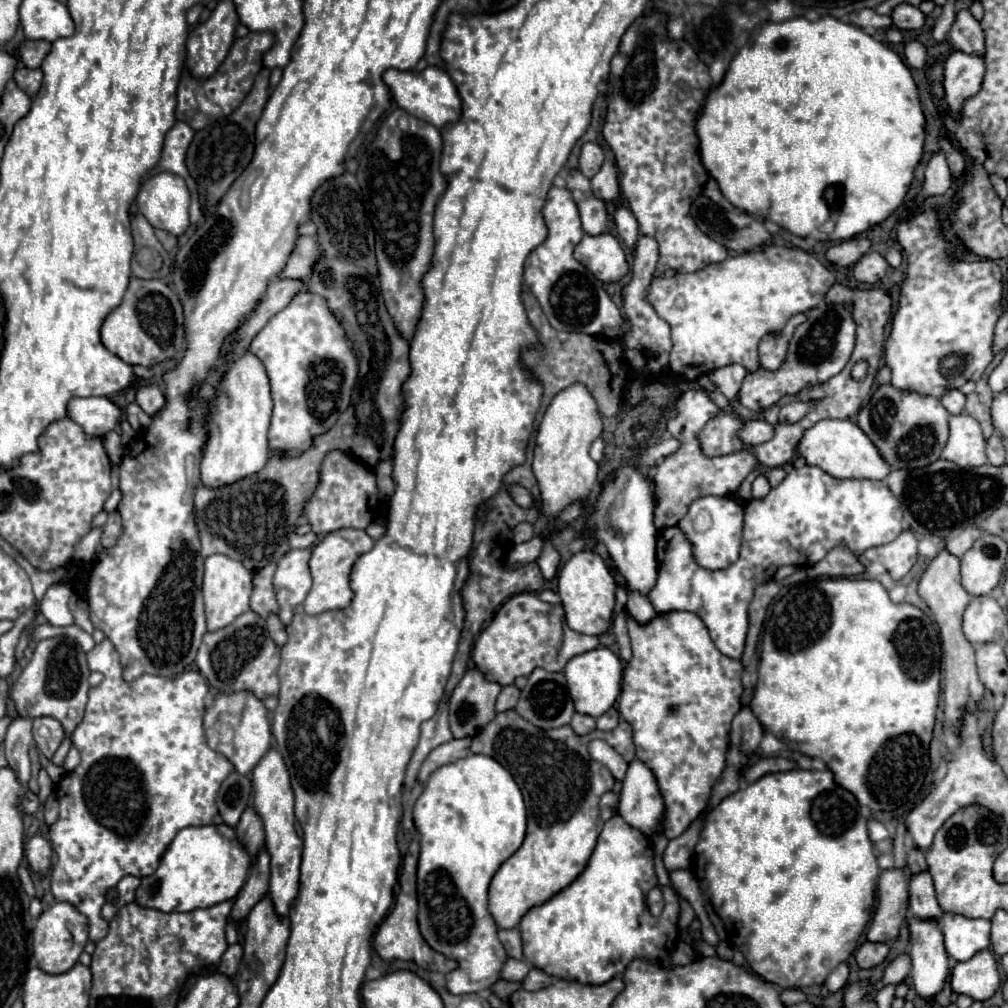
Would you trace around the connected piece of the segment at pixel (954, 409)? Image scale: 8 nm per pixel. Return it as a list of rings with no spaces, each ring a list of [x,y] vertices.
[[[948,390],[942,398],[940,398],[942,406],[950,412],[950,414],[960,414],[964,410],[966,404],[966,396],[960,390]]]

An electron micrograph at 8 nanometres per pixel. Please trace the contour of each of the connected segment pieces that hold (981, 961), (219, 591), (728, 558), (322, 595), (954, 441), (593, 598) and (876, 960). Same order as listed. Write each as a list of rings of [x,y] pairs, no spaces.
[[[984,950],[984,952],[978,952],[976,956],[972,956],[972,960],[958,962],[954,966],[954,970],[952,970],[950,986],[952,986],[954,992],[966,994],[972,1000],[988,1000],[988,998],[992,998],[992,994],[1000,988],[1000,972],[998,972],[998,964],[996,964],[994,954],[990,950]]]
[[[220,554],[208,556],[206,570],[204,570],[202,594],[204,594],[204,604],[206,604],[208,632],[226,628],[228,624],[232,624],[232,620],[236,620],[240,614],[250,610],[248,600],[252,594],[252,572],[248,568],[244,568],[244,564],[228,558],[228,556],[220,556]]]
[[[702,496],[692,502],[688,514],[676,524],[692,544],[694,560],[706,570],[722,570],[738,560],[740,538],[742,538],[742,516],[744,508],[736,504],[736,498],[724,496]]]
[[[342,528],[336,532],[330,532],[324,540],[320,540],[314,548],[312,548],[312,558],[310,558],[310,572],[314,578],[312,590],[308,594],[308,598],[304,600],[302,608],[306,614],[322,614],[326,610],[338,610],[338,608],[346,608],[352,600],[352,588],[348,584],[348,576],[350,570],[354,566],[354,562],[370,552],[374,546],[374,540],[366,534],[366,530],[354,530],[354,528]]]
[[[968,414],[950,418],[950,438],[942,458],[958,464],[960,468],[976,468],[986,464],[986,440],[978,420]]]
[[[578,552],[562,568],[558,576],[558,596],[566,612],[566,624],[580,634],[604,634],[614,614],[616,582],[606,562],[596,552]]]
[[[864,942],[856,952],[856,962],[860,968],[872,968],[880,964],[886,958],[886,954],[888,954],[888,944]]]

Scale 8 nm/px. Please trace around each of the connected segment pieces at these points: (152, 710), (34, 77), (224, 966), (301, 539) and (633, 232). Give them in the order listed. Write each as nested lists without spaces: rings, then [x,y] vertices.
[[[110,640],[100,642],[88,652],[88,666],[102,672],[104,680],[96,688],[90,688],[84,718],[72,734],[72,742],[80,752],[80,764],[56,784],[60,812],[48,834],[54,848],[50,872],[52,894],[60,902],[70,902],[88,918],[90,940],[98,942],[108,934],[108,922],[100,916],[108,890],[116,888],[124,876],[150,876],[180,828],[212,824],[218,814],[216,792],[232,772],[232,764],[206,744],[202,718],[206,712],[204,696],[208,694],[208,682],[200,672],[188,670],[172,680],[140,676],[136,684],[124,684],[120,660]]]
[[[18,68],[14,72],[14,80],[28,96],[36,96],[36,92],[40,90],[40,84],[42,84],[42,70]]]
[[[234,944],[234,946],[228,946],[228,950],[224,952],[222,956],[222,962],[218,964],[218,972],[232,978],[238,970],[238,964],[240,964],[240,958],[242,958],[242,946],[240,944]]]
[[[294,532],[290,534],[290,546],[294,546],[294,548],[310,548],[316,542],[318,542],[318,536],[314,532],[310,532],[306,536],[296,536]]]
[[[618,208],[614,214],[614,220],[616,220],[616,230],[618,230],[620,238],[626,242],[626,246],[630,246],[634,250],[640,234],[638,234],[638,222],[632,216],[632,212],[626,208]]]

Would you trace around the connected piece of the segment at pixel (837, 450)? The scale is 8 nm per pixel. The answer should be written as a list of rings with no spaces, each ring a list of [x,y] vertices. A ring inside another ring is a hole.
[[[820,420],[810,430],[804,432],[798,442],[798,452],[806,460],[808,466],[818,466],[832,478],[868,478],[868,480],[884,480],[890,474],[888,464],[880,460],[880,452],[876,446],[860,432],[858,424],[850,420]]]

